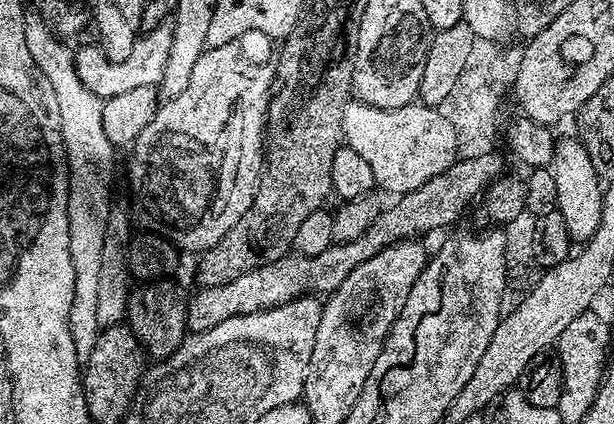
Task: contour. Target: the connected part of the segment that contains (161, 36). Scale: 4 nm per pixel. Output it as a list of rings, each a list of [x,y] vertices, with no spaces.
[[[166,19],[157,26],[144,31],[136,37],[133,49],[118,60],[110,60],[102,47],[96,43],[74,51],[75,67],[81,82],[101,99],[112,98],[118,93],[130,89],[160,85],[164,78],[165,63],[169,60],[169,51],[173,44],[174,21]]]

